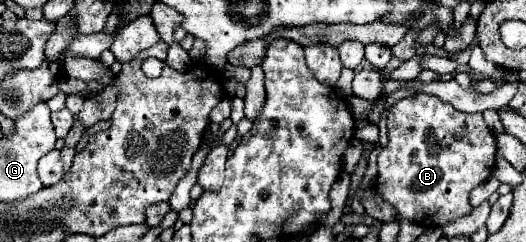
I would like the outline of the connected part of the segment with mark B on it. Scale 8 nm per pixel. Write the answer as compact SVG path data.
M414 94L398 100L386 110L388 144L378 156L376 192L384 202L392 204L400 220L410 220L420 226L446 226L472 212L470 192L488 180L496 162L496 138L486 126L482 114L466 114L452 104L430 94Z

